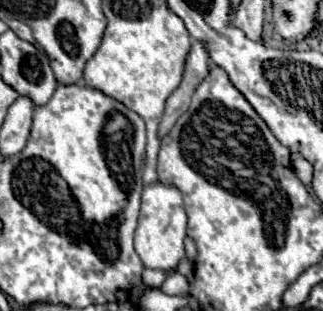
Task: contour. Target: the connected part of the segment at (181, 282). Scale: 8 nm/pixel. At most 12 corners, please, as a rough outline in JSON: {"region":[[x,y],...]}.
{"region":[[181,273],[163,281],[161,291],[167,295],[187,293],[189,281]]}

